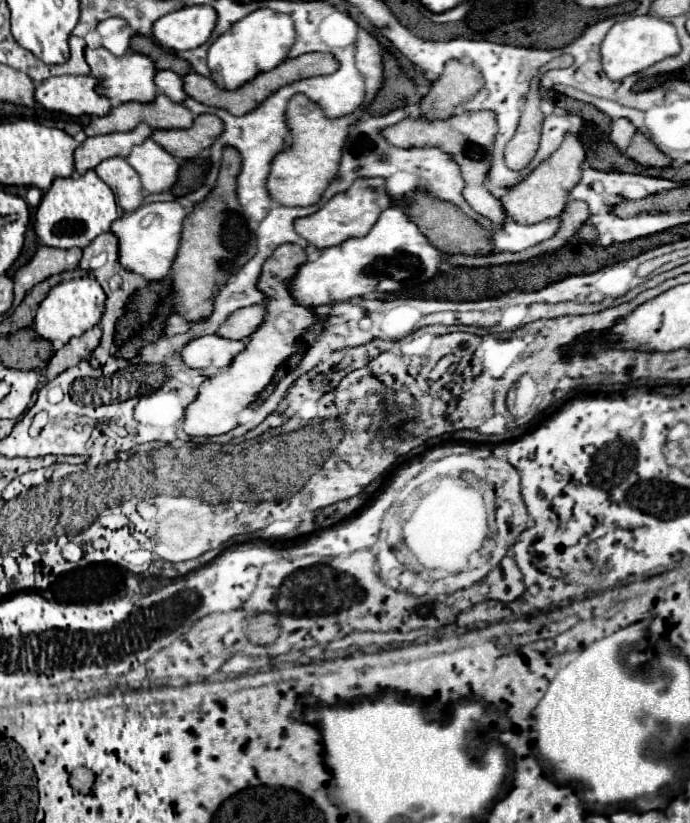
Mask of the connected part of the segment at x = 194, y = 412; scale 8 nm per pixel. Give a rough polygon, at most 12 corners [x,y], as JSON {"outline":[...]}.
{"outline":[[281,244],[255,284],[265,318],[185,408],[189,436],[217,436],[317,322],[287,280],[307,260]]}

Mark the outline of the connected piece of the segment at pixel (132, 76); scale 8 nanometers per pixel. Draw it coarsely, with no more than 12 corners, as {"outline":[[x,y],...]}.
{"outline":[[85,48],[99,92],[113,104],[157,96],[149,56]]}

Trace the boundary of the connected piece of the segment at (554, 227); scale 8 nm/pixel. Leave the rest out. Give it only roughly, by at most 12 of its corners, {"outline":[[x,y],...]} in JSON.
{"outline":[[559,218],[531,226],[507,220],[491,232],[493,252],[523,252],[551,238]]}

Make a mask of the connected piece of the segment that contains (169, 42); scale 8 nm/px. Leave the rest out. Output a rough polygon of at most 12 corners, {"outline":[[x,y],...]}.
{"outline":[[209,4],[155,20],[153,38],[169,50],[193,50],[215,28]]}

